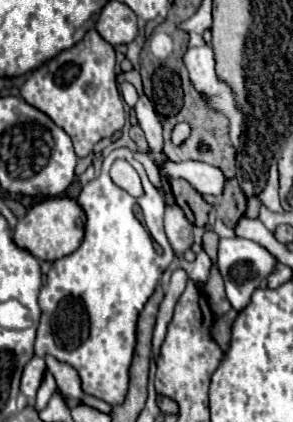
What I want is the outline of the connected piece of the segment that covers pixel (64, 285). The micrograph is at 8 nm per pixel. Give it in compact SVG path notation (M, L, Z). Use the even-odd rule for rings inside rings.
M127 147L115 149L103 159L101 175L89 181L77 197L77 203L87 217L83 243L75 253L53 261L47 273L47 287L43 287L39 293L41 321L35 339L37 357L53 355L57 361L75 367L81 377L81 389L93 397L107 401L109 405L121 405L121 401L125 399L129 385L129 365L137 341L137 317L145 301L155 291L161 273L169 265L169 259L155 253L151 235L133 213L137 199L121 187L115 187L115 183L111 181L109 169L115 159L129 161L137 169L141 183L145 183L145 187L153 187L145 175L143 165L133 159L133 153ZM67 295L83 299L91 321L89 339L75 351L61 351L51 337L51 313Z

